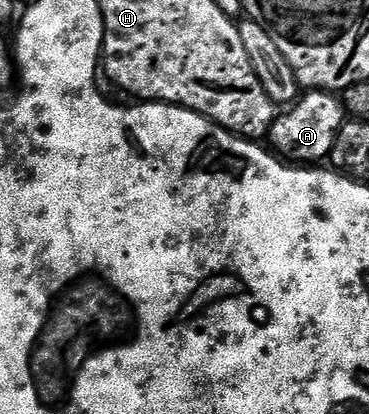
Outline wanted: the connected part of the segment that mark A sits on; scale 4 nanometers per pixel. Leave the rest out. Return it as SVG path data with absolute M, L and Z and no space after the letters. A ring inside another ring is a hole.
M311 89L303 92L289 108L275 116L268 134L269 148L290 163L310 167L325 162L332 151L332 143L336 143L340 127L347 120L348 114L342 105L341 96L324 89Z

